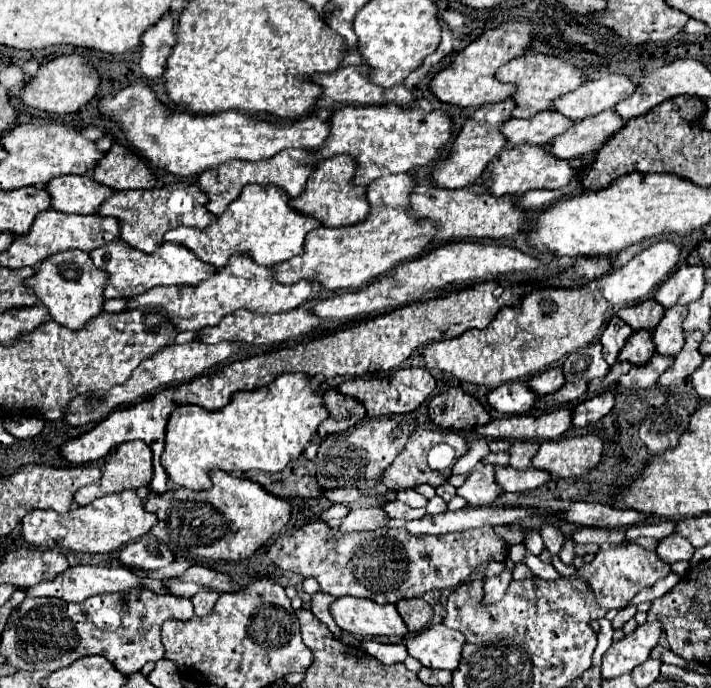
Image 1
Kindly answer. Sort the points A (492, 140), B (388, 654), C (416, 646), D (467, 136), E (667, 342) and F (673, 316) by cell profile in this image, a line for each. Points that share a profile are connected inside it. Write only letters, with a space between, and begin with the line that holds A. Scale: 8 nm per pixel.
A D
B
C
E F

